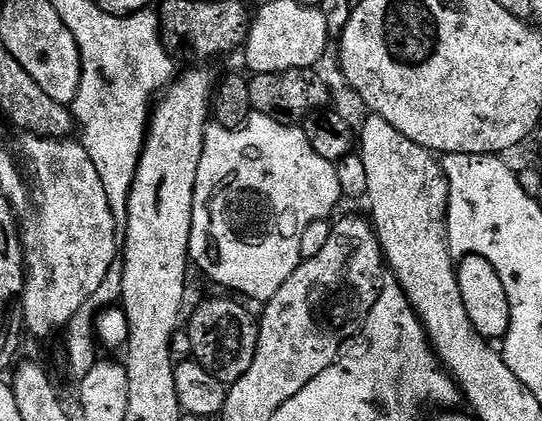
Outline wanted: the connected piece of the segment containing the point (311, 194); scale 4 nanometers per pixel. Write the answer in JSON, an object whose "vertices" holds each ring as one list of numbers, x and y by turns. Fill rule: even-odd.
{"vertices":[[256,114,250,116,249,121,242,128,224,128,222,124,210,123,205,130,203,158,199,158,199,174,195,174,195,202,193,203,189,259,196,267,198,264,219,287,230,288,233,291,230,293,236,294,246,301,268,302,277,293,279,286,283,286,283,282,287,282,287,278,291,278,291,274,295,274,295,270,301,264,299,238,303,234,303,230,307,230,307,226,311,226,311,222,316,220,329,220,332,212,337,208,337,203,342,203,342,200,336,163,327,158,319,158,319,154,315,154,315,150,311,150,311,142,307,142,304,127,280,124,271,118]]}

